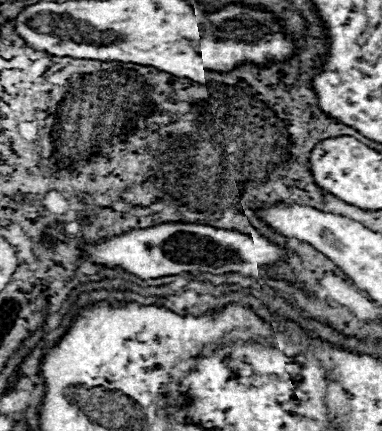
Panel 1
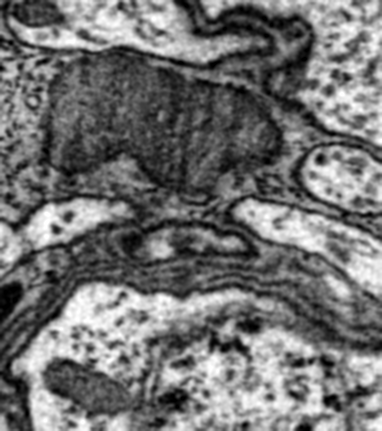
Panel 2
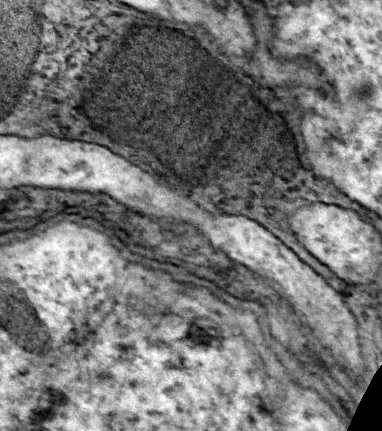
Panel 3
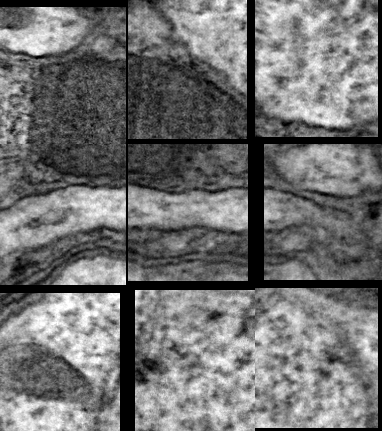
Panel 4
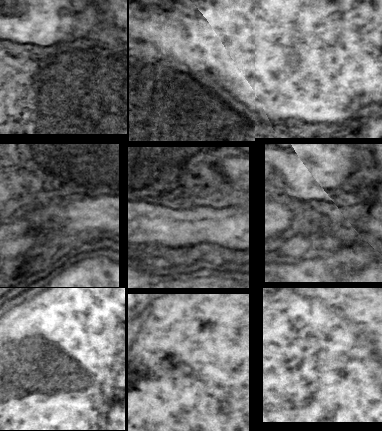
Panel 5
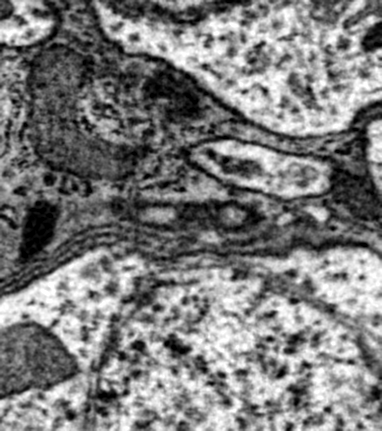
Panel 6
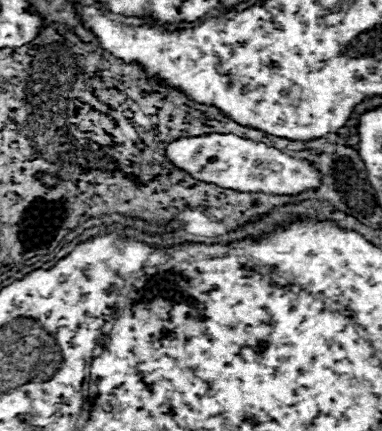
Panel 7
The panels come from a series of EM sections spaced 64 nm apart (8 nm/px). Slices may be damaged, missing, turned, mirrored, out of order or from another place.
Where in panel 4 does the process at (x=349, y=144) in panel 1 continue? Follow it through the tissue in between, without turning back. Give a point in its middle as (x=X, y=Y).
(x=332, y=168)

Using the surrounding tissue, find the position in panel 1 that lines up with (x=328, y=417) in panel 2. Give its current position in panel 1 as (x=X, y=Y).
(x=326, y=409)

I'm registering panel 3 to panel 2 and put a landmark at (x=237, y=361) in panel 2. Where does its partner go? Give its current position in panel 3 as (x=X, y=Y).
(x=173, y=367)

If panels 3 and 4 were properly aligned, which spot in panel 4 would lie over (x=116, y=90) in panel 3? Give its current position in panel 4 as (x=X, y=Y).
(x=69, y=139)

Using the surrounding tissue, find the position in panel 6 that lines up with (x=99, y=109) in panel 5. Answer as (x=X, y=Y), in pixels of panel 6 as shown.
(x=94, y=112)

